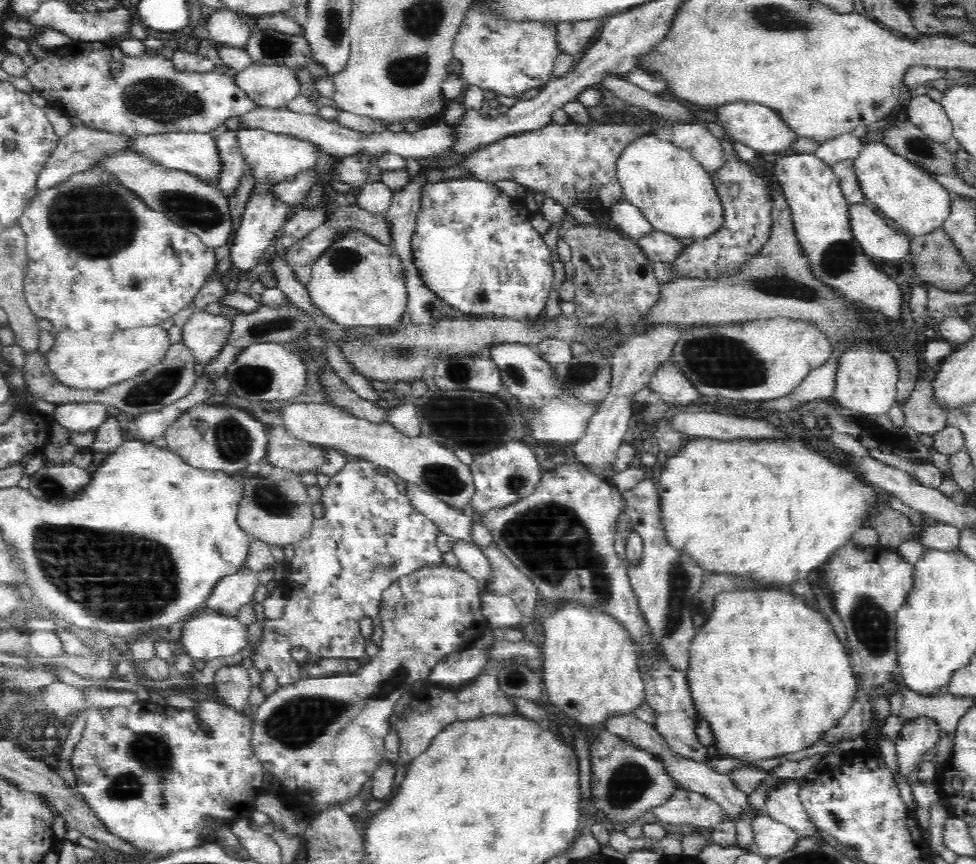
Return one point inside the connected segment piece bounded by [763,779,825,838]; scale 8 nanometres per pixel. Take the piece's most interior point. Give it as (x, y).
(783, 804)

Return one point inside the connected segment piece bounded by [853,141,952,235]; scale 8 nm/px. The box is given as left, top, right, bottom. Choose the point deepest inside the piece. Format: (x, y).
(907, 194)

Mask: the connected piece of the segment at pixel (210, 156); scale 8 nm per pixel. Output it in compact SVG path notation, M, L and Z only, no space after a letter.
M173 132L167 135L135 137L137 152L168 168L184 171L203 181L215 184L223 175L223 161L214 133Z

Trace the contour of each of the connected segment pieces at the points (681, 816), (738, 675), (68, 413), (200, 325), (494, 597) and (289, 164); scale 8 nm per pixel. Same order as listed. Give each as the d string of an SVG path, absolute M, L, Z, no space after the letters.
M683 790L678 796L668 800L668 804L656 811L655 816L662 823L688 823L701 829L714 827L725 819L718 804L706 799L702 794L688 790Z
M763 584L756 586L751 590L730 590L730 592L721 592L714 600L714 610L708 616L706 624L696 631L696 636L692 639L689 648L691 656L688 680L691 683L692 696L694 696L698 713L702 718L709 721L712 730L716 733L718 744L717 748L727 754L728 757L735 757L745 761L757 761L767 758L774 758L790 752L800 752L800 750L816 742L825 732L834 728L838 720L848 712L855 700L858 686L856 677L854 677L851 658L846 653L846 648L834 633L831 621L827 616L814 610L802 596L792 594L792 592L782 592L782 590L769 590L763 587Z
M96 402L63 403L56 407L51 420L70 432L84 433L97 429L109 415L107 406Z
M194 313L183 326L183 339L198 358L198 366L212 361L224 348L232 332L233 322L222 314Z
M483 588L480 592L480 611L490 629L520 627L523 614L513 598Z
M248 129L237 131L240 146L247 160L247 164L254 169L257 180L262 176L275 176L278 181L284 181L302 172L305 168L315 166L322 150L312 141L302 140L296 136L269 133L260 130Z

